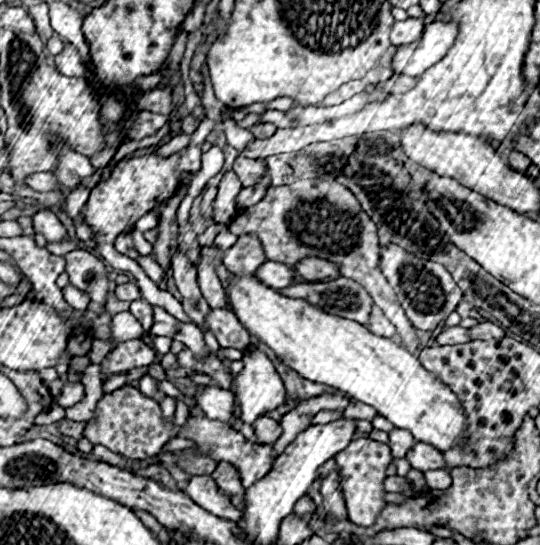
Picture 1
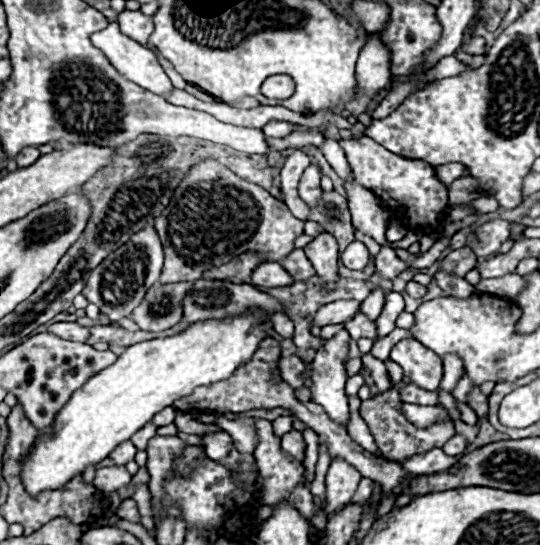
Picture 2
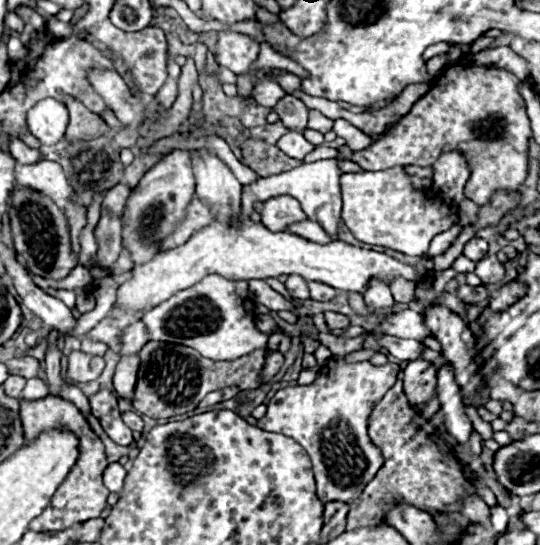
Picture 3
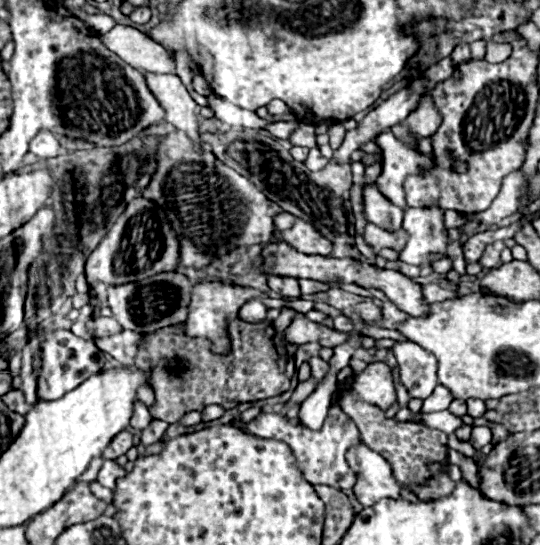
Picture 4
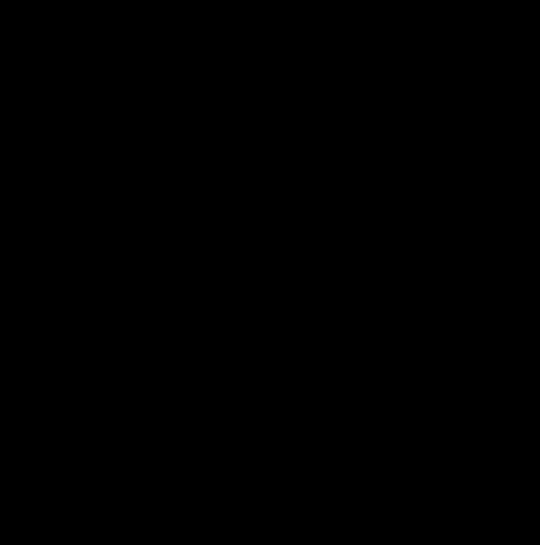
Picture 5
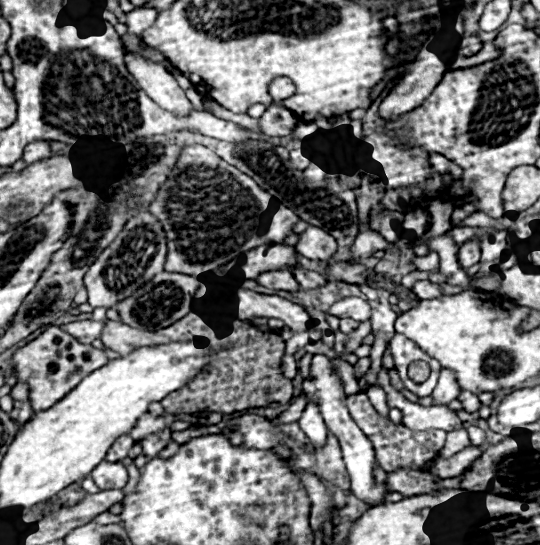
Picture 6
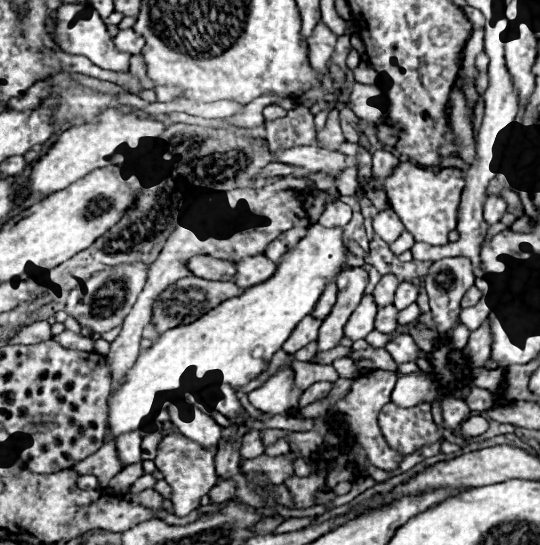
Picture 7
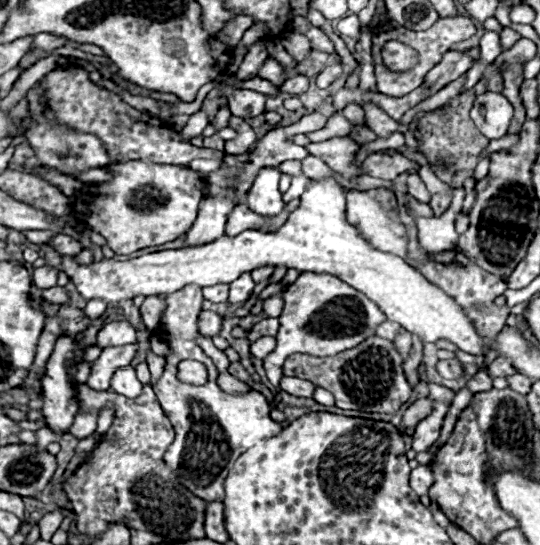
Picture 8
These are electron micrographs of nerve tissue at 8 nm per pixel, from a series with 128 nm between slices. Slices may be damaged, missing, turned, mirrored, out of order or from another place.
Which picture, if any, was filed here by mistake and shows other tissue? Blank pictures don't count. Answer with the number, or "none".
none

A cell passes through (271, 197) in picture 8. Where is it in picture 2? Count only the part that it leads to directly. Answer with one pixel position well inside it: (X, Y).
(323, 252)

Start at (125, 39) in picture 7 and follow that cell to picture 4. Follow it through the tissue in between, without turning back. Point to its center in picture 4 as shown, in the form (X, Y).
(141, 16)

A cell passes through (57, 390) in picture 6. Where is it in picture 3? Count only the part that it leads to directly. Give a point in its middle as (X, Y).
(83, 367)

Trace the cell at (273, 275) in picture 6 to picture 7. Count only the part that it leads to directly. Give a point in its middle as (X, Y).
(250, 271)

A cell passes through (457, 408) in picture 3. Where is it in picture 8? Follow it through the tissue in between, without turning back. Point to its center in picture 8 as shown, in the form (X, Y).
(84, 425)

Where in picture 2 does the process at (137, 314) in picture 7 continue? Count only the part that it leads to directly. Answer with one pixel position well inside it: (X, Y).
(213, 217)

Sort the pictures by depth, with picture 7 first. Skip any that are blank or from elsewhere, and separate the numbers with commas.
7, 1, 2, 6, 4, 3, 8

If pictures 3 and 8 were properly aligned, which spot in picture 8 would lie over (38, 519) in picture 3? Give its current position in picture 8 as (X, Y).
(501, 519)

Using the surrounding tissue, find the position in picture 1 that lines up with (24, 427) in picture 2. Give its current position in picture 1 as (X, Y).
(515, 427)

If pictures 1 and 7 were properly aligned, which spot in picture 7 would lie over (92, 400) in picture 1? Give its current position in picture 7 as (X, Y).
(447, 400)

